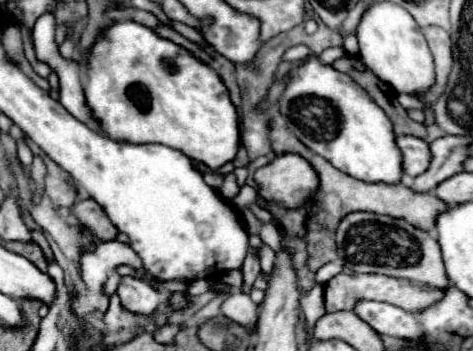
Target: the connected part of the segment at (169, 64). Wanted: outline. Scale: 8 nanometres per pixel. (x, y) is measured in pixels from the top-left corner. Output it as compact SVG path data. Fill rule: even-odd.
M117 21L101 33L85 61L85 69L89 75L85 97L93 117L99 121L101 133L115 141L161 143L183 151L189 159L201 161L211 169L219 169L235 159L239 149L239 121L229 91L221 75L185 47L159 37L153 29L135 21Z

